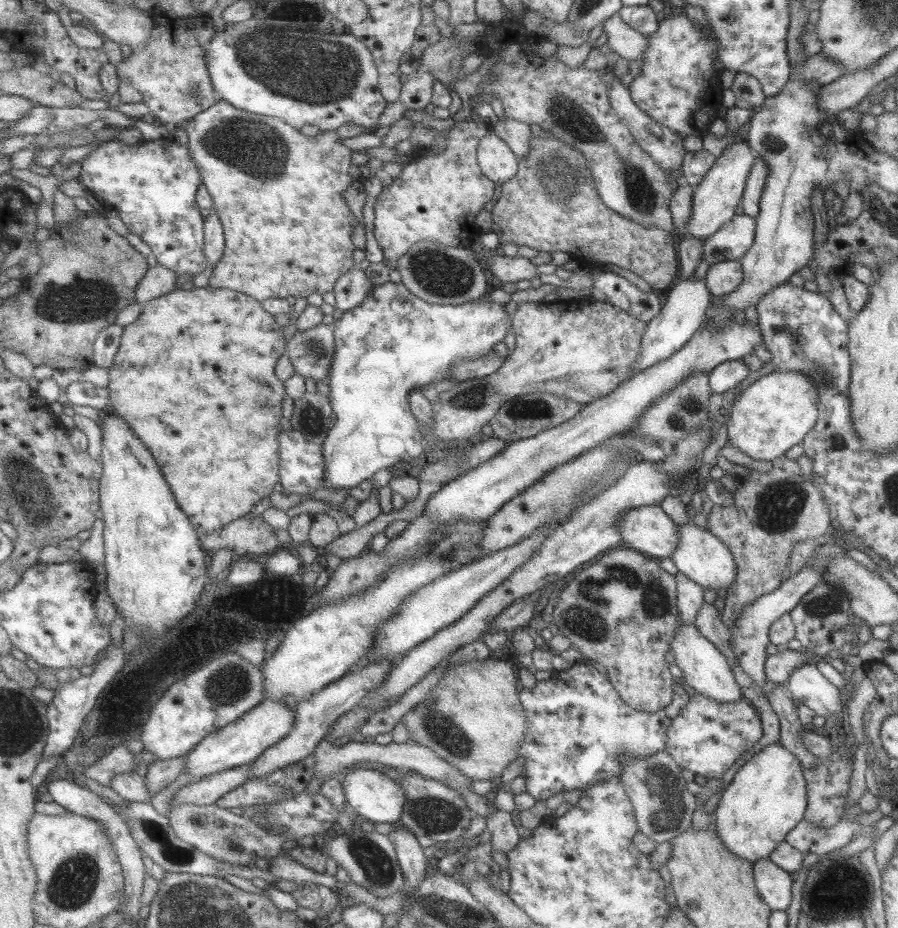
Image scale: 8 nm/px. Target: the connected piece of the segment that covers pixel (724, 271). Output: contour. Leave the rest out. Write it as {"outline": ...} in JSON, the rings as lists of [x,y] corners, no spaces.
{"outline":[[[739,260],[716,262],[705,273],[704,283],[710,296],[721,297],[733,292],[742,281],[742,266]]]}

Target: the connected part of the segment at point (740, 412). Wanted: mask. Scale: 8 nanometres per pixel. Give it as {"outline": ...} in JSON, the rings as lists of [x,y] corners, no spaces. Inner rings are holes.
{"outline":[[[775,371],[747,386],[729,410],[726,445],[737,448],[753,460],[773,460],[789,448],[801,444],[815,425],[815,388],[799,372]]]}

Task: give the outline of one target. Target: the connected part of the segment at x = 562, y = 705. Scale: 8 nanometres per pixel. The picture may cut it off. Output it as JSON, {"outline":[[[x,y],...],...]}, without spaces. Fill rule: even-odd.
{"outline":[[[579,660],[569,669],[554,671],[552,676],[539,681],[533,688],[521,689],[521,699],[530,720],[527,736],[519,754],[525,757],[521,774],[527,778],[526,788],[537,800],[547,800],[559,792],[584,790],[598,781],[618,777],[622,772],[620,756],[645,758],[666,747],[667,727],[679,714],[680,708],[687,704],[688,695],[681,685],[674,683],[671,702],[657,712],[643,712],[631,708],[618,695],[611,680],[598,672],[587,660]]]}

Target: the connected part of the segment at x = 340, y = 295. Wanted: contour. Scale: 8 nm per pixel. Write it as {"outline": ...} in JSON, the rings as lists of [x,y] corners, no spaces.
{"outline":[[[358,267],[351,269],[338,280],[333,290],[336,307],[345,312],[361,306],[374,287],[374,281],[371,280],[366,270]]]}

